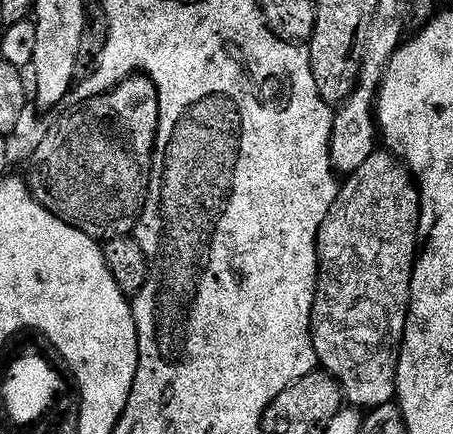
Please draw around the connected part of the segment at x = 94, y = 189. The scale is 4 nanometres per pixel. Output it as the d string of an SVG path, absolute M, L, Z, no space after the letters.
M131 75L114 89L109 89L106 93L101 93L95 97L89 97L84 102L75 104L75 109L70 109L55 125L51 124L46 130L44 139L40 143L40 147L36 147L30 165L30 177L28 176L28 184L30 186L30 194L38 200L45 209L52 211L52 215L56 215L64 223L68 223L72 227L76 227L80 231L84 231L98 241L107 241L116 237L129 236L138 223L142 215L142 210L146 204L148 196L148 188L150 185L150 175L154 163L154 144L158 138L158 120L160 119L160 103L158 102L158 92L156 87L150 82L149 77L145 75Z

